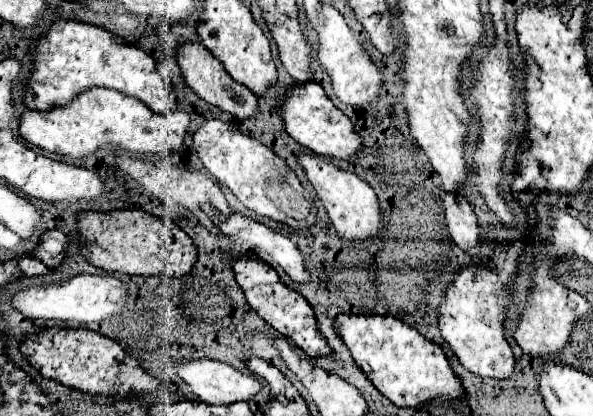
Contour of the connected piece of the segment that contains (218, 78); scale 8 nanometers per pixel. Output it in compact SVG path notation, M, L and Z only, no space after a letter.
M182 42L176 46L174 54L176 54L176 62L180 66L180 72L182 72L182 78L186 80L186 84L208 104L232 114L238 120L244 120L258 110L258 98L244 84L232 80L232 76L226 74L224 64L218 58L214 58L202 44Z

